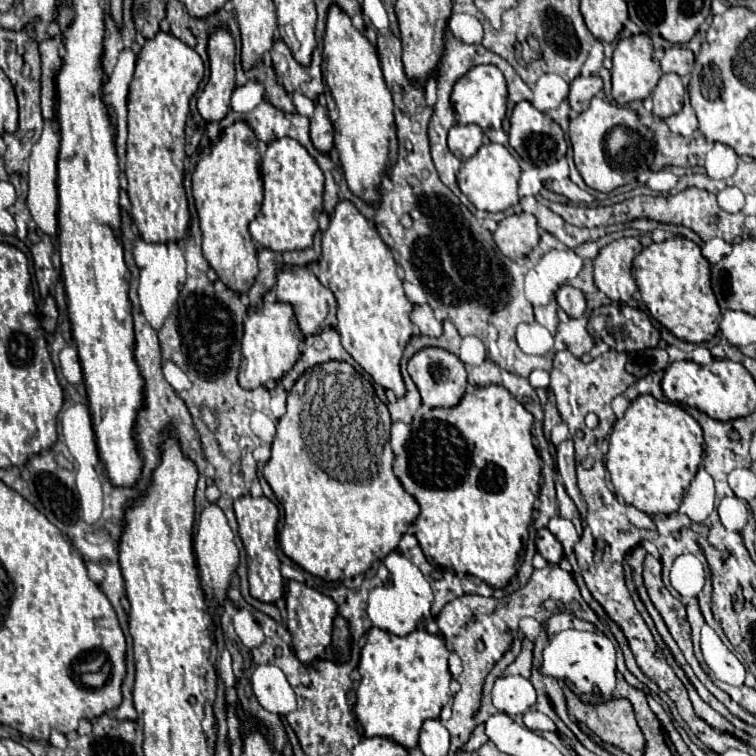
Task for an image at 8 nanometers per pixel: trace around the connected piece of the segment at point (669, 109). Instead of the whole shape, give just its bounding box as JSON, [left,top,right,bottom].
[652,74,684,118]

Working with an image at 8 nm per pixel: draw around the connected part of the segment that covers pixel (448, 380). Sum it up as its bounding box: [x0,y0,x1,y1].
[408,348,466,408]

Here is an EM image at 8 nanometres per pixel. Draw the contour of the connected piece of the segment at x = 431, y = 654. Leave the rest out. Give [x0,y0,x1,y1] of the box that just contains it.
[354,628,452,750]

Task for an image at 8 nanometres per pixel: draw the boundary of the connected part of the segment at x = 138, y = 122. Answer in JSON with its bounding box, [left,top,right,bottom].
[126,32,204,242]

